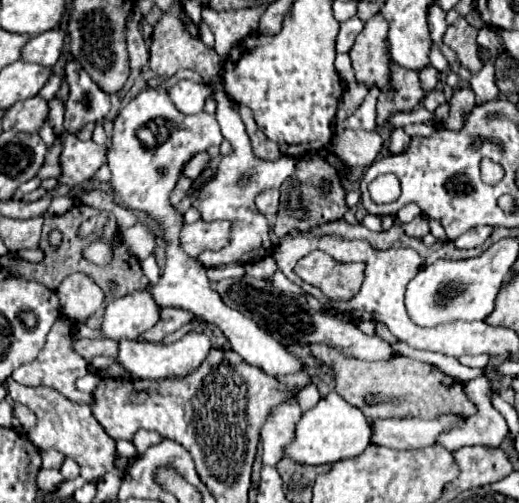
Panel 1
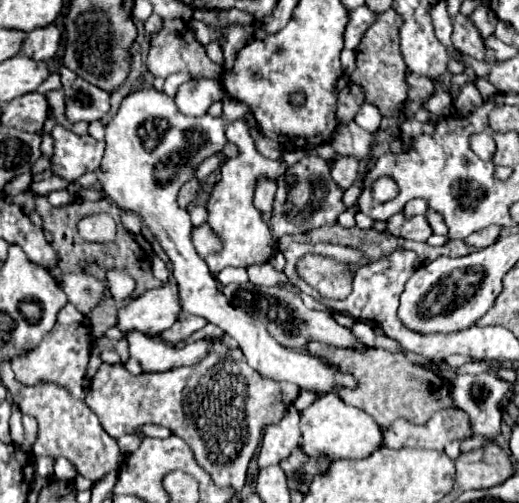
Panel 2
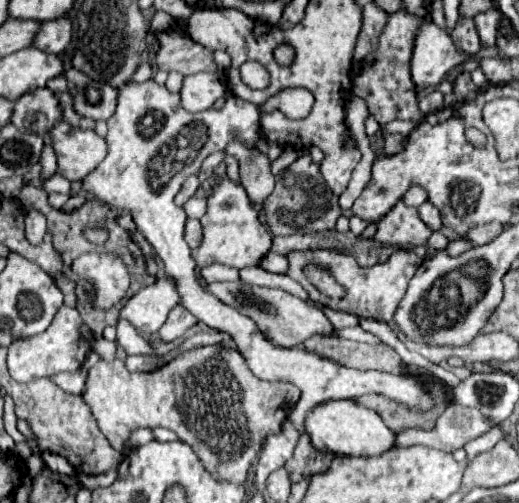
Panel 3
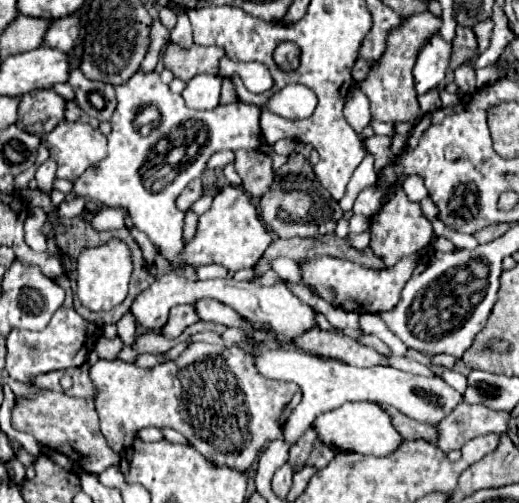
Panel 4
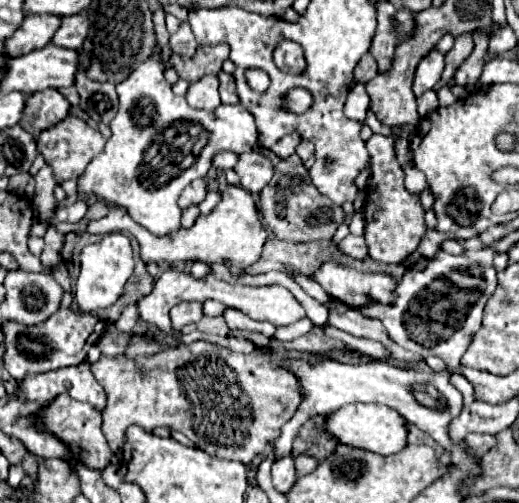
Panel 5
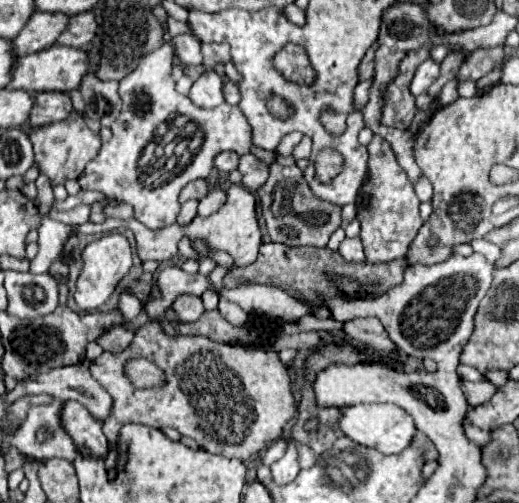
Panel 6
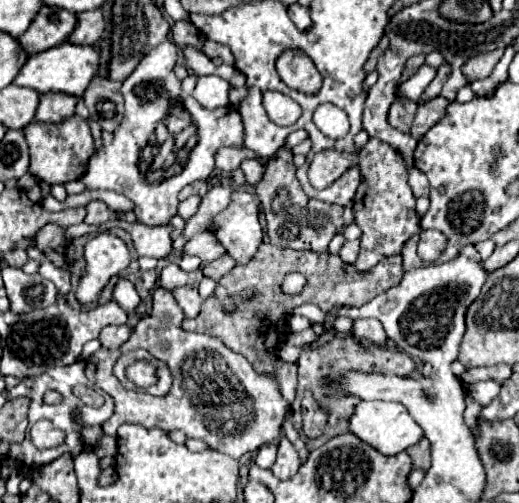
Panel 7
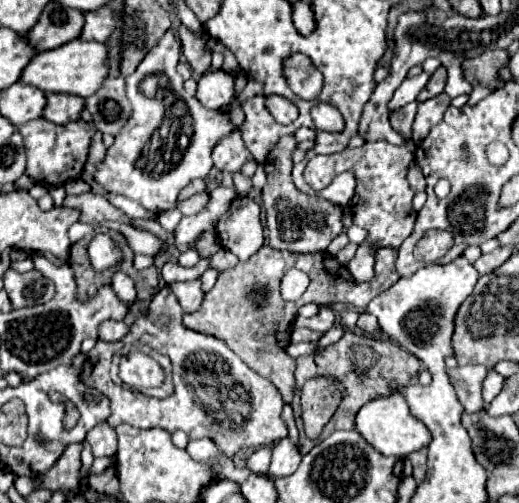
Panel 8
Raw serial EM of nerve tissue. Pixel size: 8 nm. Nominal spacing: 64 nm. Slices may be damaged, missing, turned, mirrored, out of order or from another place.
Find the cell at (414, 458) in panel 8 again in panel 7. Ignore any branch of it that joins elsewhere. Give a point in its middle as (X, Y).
(422, 453)

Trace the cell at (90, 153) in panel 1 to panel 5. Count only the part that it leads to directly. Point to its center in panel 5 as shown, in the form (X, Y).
(68, 148)

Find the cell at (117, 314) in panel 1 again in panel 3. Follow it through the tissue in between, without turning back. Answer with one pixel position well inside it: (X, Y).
(148, 309)

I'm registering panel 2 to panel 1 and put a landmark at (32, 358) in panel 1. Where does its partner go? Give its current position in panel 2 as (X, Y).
(36, 358)

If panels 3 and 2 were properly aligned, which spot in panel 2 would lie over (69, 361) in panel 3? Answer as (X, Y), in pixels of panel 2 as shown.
(73, 361)

